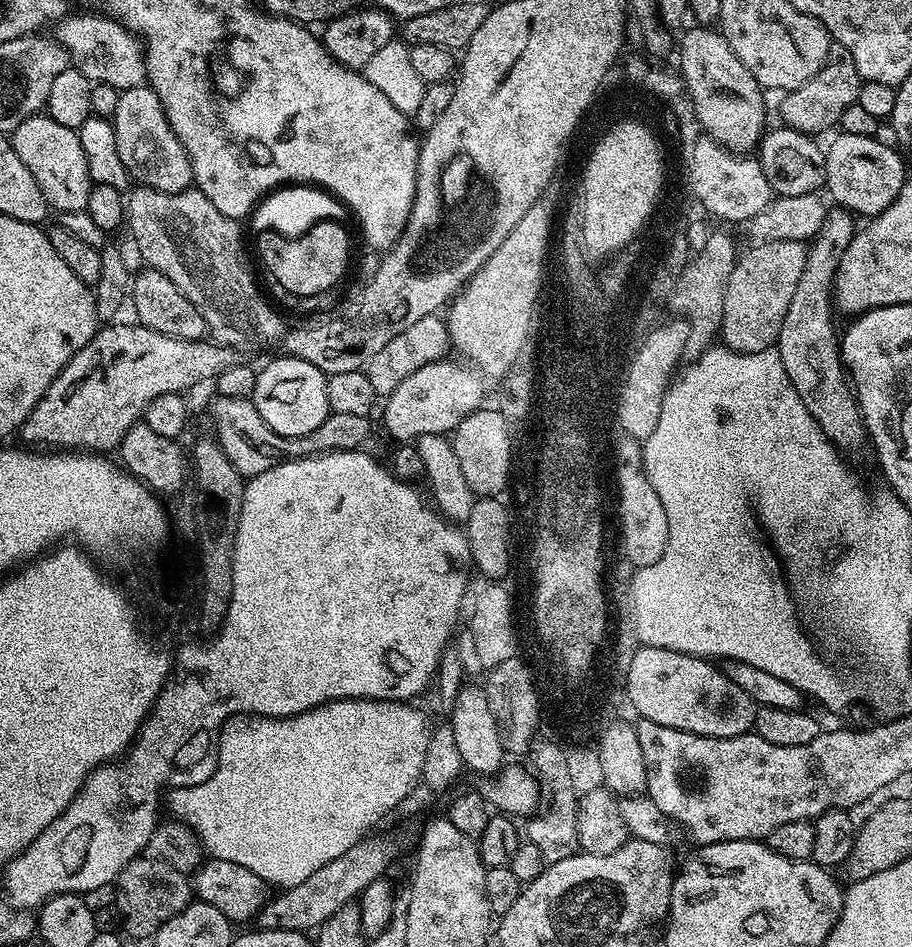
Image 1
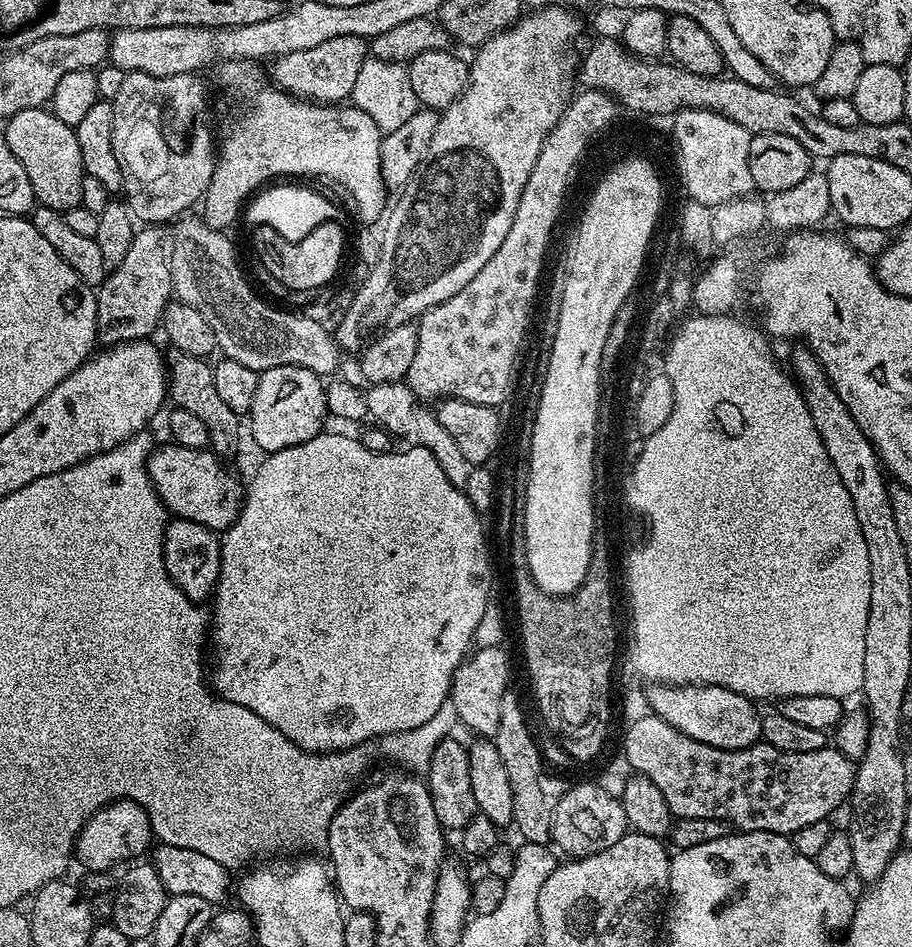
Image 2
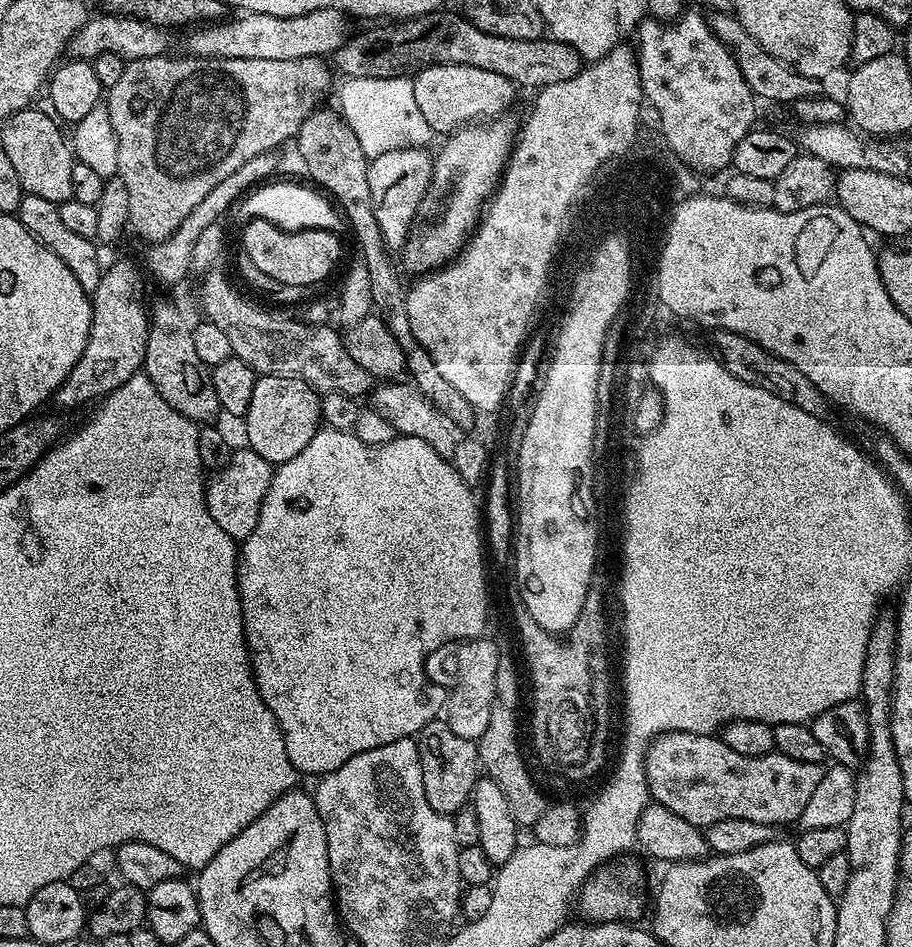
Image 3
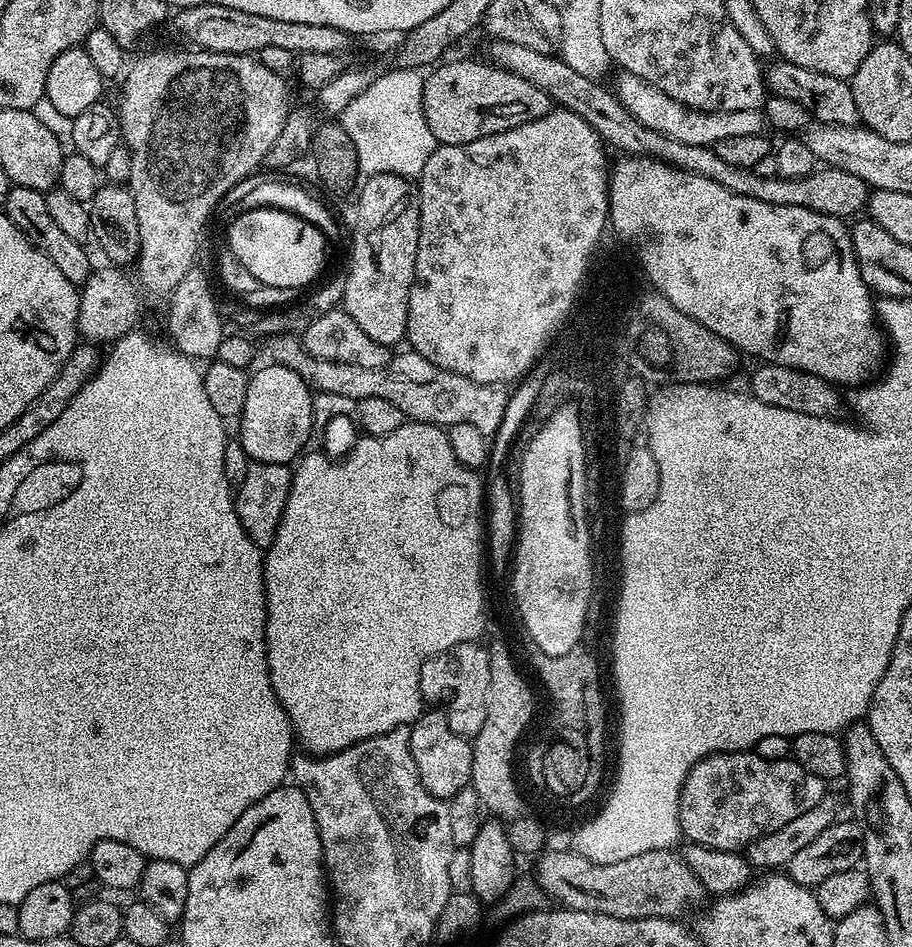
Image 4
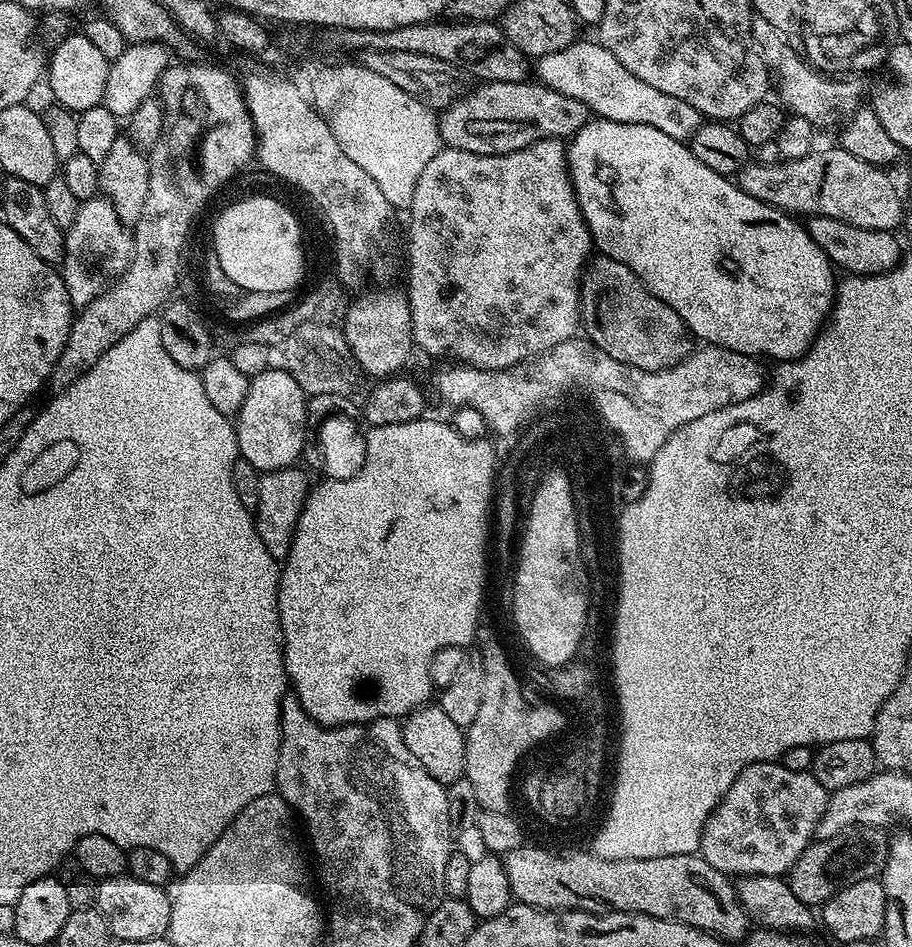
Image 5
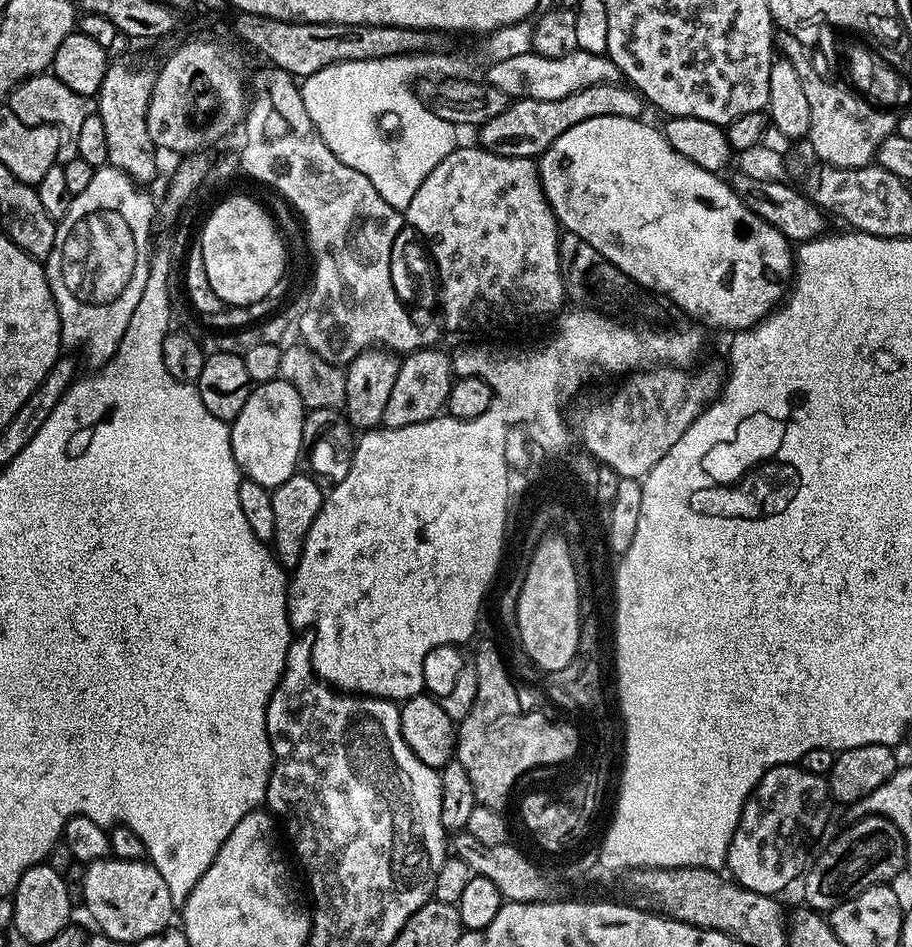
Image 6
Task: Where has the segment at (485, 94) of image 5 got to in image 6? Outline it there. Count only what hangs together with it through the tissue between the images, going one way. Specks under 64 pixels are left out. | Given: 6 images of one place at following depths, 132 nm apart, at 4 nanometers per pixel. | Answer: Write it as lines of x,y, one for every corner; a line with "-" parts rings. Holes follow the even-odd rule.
599,84
586,90
578,90
574,94
566,94
566,98
553,100
513,100
502,114
498,114
479,125
479,147
488,149
498,156
539,157
570,126
578,126
578,122
586,122
586,118
602,118
603,116
621,116
637,119
640,111
646,108
645,101
639,92
631,86
618,84

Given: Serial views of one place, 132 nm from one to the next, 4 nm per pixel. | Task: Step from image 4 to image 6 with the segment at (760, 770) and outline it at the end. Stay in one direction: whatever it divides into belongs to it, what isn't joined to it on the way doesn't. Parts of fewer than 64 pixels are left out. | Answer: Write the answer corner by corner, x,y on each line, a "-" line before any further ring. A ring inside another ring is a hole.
780,764
770,769
761,778
755,793
745,802
740,815
740,824
728,847
726,868
731,879
746,890
754,890
758,894
767,896
780,894
783,888
790,887
796,879
797,883
809,867
816,839
828,828
828,804
830,805
830,793
825,777
810,774
803,766
796,764

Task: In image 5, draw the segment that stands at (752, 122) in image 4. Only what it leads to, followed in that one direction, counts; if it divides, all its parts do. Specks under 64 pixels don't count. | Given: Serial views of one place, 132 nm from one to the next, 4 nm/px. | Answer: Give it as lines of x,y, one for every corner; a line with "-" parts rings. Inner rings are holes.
582,40
566,46
566,50
539,57
534,64
535,79
550,90
558,90
558,94
578,98
593,117
601,120
654,126
654,130
662,130
662,134
682,141
687,141
700,129
702,117
694,106
682,102
682,98
662,94
662,90
642,82
642,78
634,78
634,74
630,74
630,70
626,70
603,44

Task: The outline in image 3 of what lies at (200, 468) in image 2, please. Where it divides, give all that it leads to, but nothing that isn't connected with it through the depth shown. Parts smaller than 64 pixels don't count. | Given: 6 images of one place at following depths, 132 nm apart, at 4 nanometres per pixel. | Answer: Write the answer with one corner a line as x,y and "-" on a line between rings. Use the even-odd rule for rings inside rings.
247,446
237,447
232,453
226,467
219,469
216,476
207,481
204,489
206,506
210,510
210,518
230,534
230,538
243,542
258,523
258,514
262,510
262,502
266,498
266,490
270,490
270,482
274,474
274,465
262,454
258,454

